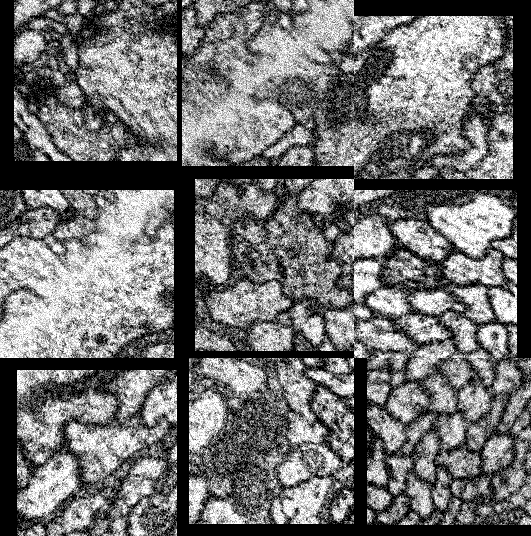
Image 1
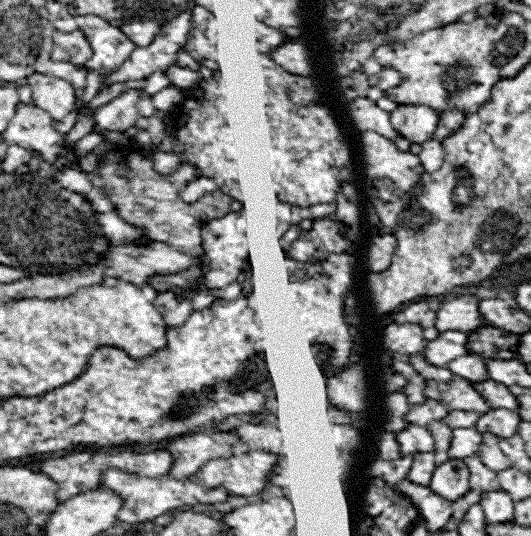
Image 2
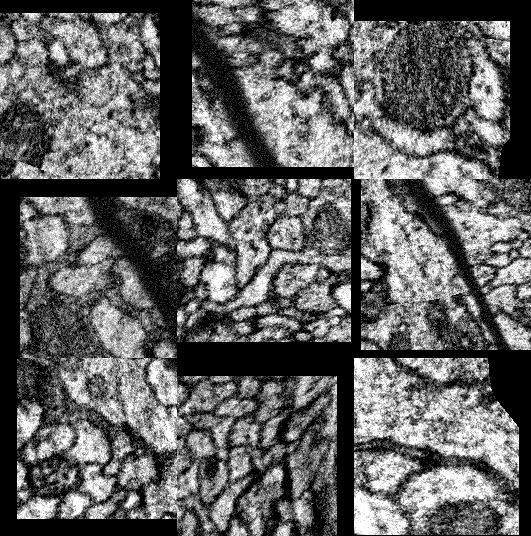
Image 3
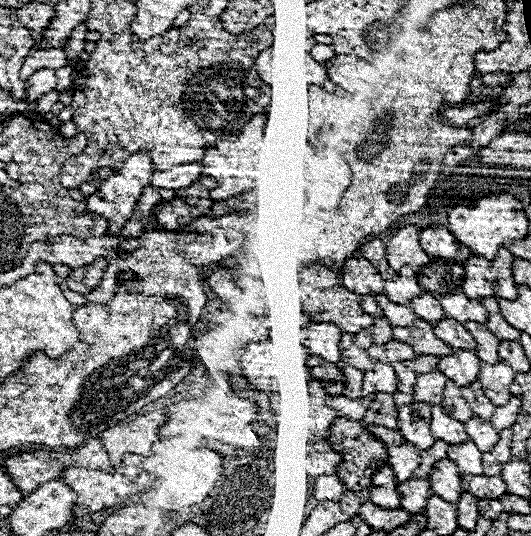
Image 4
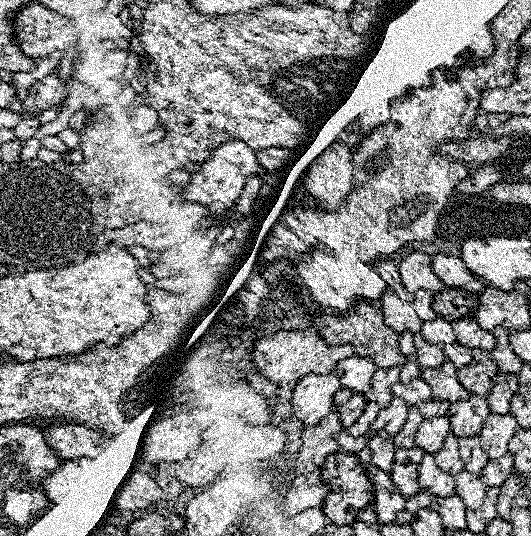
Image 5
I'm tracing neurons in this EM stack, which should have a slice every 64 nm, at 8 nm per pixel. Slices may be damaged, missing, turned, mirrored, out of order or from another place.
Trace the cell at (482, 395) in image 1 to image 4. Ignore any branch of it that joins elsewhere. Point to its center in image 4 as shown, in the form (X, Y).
(480, 431)

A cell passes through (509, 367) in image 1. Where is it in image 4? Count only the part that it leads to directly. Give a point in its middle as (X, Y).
(504, 417)

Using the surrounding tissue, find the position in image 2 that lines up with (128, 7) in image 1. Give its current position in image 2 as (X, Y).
(270, 80)

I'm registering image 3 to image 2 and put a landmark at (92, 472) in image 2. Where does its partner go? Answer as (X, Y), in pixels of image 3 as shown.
(366, 469)

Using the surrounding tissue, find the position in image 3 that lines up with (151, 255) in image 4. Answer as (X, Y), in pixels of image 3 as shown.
(255, 94)

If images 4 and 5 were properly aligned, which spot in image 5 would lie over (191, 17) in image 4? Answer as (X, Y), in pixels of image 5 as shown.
(304, 8)

